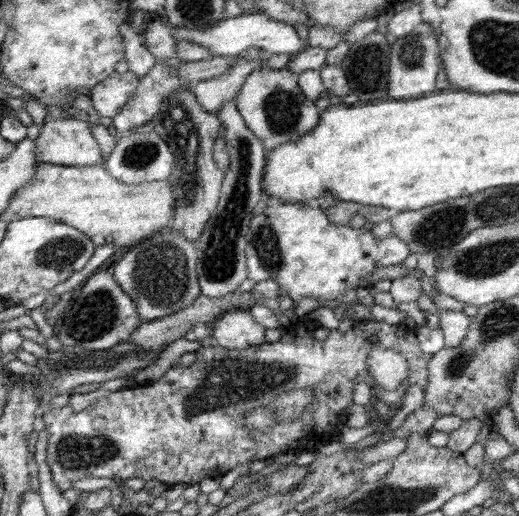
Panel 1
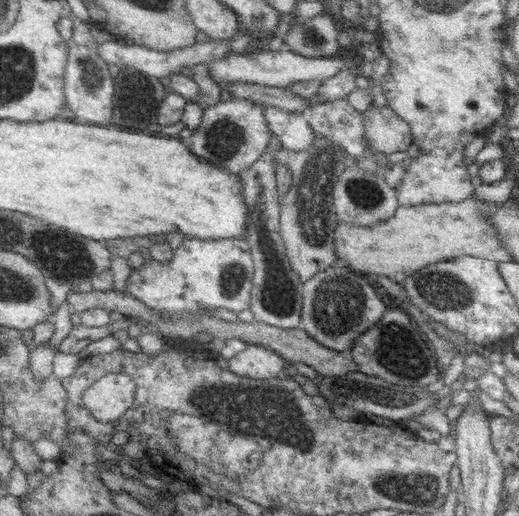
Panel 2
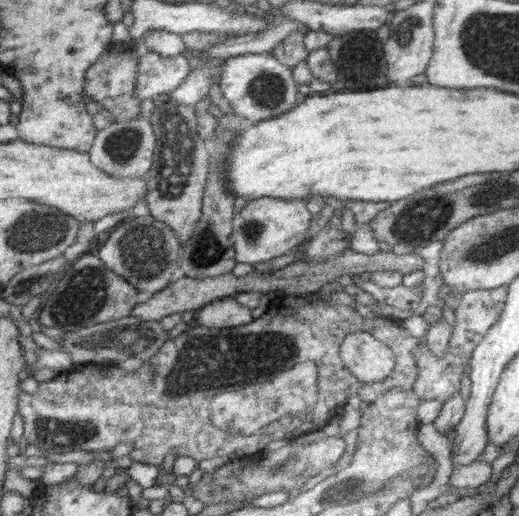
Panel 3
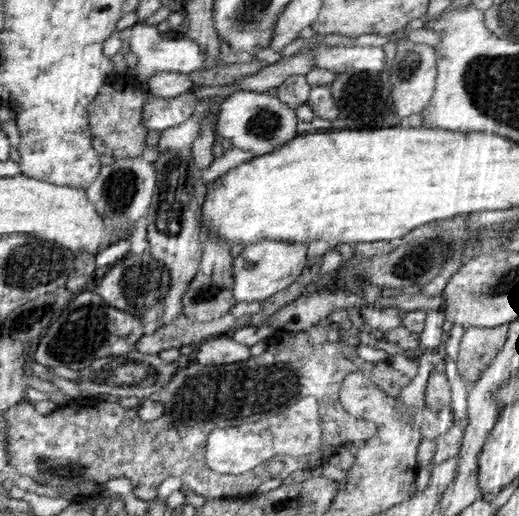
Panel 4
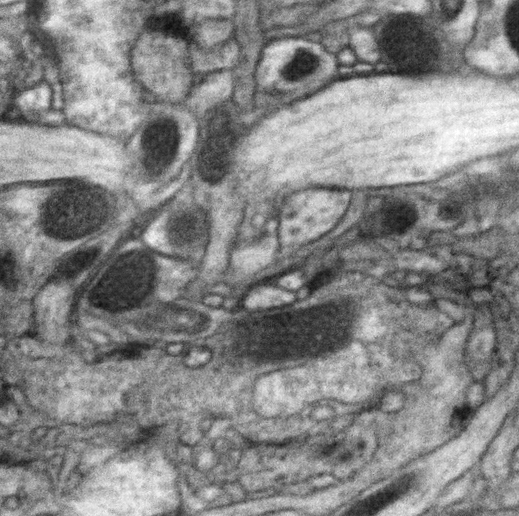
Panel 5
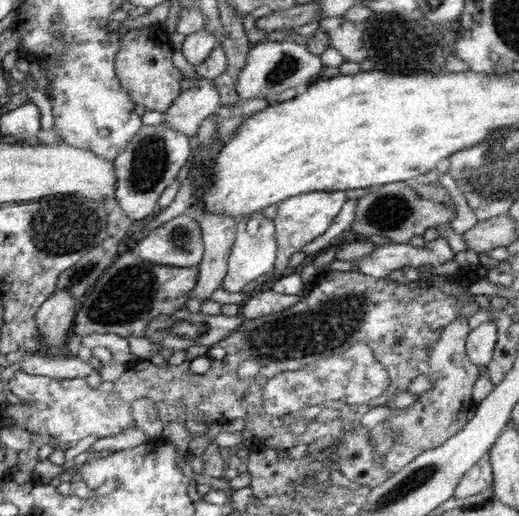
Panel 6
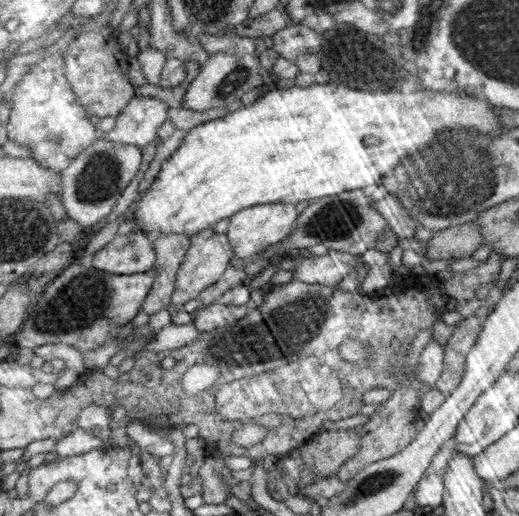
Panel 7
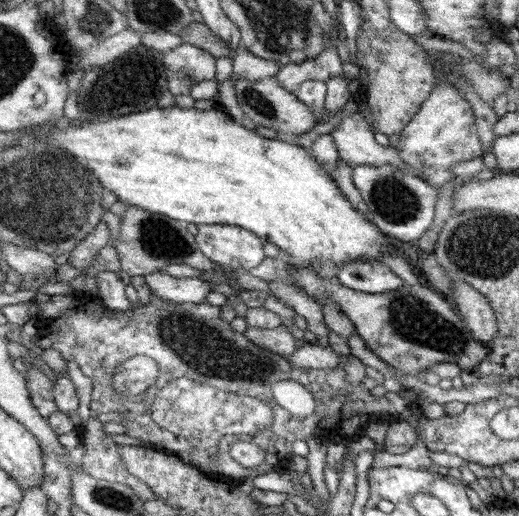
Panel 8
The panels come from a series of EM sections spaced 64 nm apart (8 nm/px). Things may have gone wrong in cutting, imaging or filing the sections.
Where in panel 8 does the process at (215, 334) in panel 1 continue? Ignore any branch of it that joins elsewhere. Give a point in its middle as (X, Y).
(279, 341)

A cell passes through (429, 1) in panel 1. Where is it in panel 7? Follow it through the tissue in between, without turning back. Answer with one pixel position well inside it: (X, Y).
(515, 44)

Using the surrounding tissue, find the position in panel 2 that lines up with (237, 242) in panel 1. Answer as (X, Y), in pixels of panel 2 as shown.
(262, 275)

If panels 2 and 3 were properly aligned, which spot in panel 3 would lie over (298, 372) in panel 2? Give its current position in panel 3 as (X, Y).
(181, 322)

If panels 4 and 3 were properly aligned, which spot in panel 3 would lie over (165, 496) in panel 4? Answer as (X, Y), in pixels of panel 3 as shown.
(169, 459)

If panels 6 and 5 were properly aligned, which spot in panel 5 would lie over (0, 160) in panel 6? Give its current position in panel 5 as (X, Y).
(9, 140)

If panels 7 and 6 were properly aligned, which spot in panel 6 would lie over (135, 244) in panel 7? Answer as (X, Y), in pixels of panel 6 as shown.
(184, 236)

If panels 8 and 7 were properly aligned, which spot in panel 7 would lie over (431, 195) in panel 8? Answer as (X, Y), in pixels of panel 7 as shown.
(60, 179)

